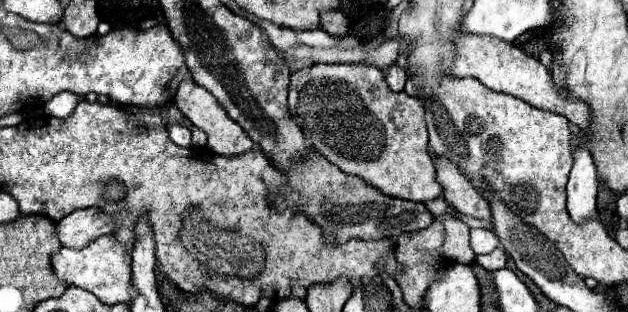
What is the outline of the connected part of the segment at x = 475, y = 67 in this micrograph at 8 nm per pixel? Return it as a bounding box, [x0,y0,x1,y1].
[450,35,590,129]

